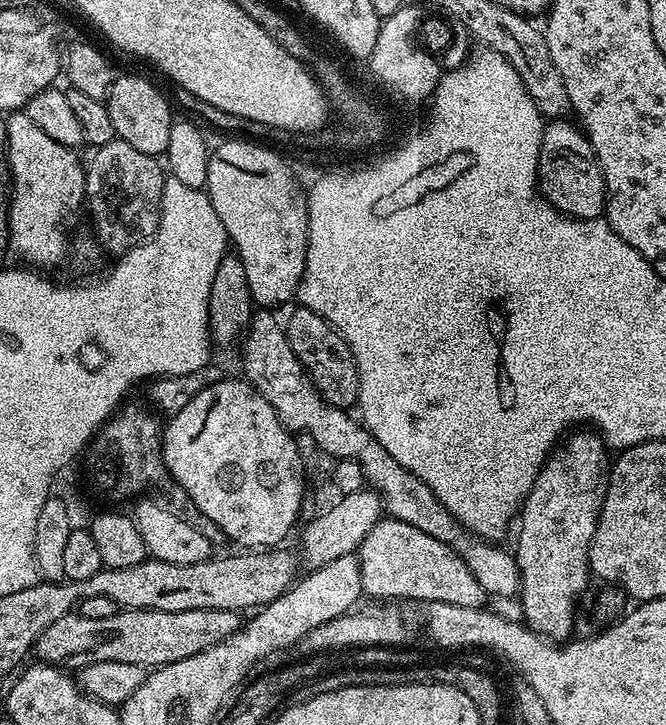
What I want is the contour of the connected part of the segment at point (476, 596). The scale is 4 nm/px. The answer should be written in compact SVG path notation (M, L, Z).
M382 518L373 526L368 534L366 534L363 542L360 543L358 549L358 559L360 561L360 569L362 570L362 586L364 587L364 596L377 596L380 600L388 600L384 602L394 602L390 600L420 600L419 602L450 602L454 606L466 606L467 608L478 608L485 603L486 593L482 590L482 586L478 582L478 578L474 578L474 574L470 574L470 566L466 566L463 558L456 553L453 548L446 546L442 542L438 542L438 538L430 538L430 534L422 534L422 530L418 530L418 526L410 526L401 520L391 518Z

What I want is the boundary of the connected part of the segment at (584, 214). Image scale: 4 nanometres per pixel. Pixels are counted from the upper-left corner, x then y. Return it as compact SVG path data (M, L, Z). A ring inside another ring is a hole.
M560 118L545 127L540 143L540 165L536 171L540 195L565 216L572 216L575 220L599 220L604 216L604 175L596 160L592 143L575 123L572 125L568 122L567 119Z

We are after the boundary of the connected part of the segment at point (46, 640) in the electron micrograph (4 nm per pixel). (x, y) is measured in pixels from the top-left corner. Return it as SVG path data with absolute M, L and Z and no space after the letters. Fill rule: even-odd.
M125 608L110 614L110 618L86 618L73 610L62 618L50 622L42 634L38 634L34 656L41 664L55 664L60 670L83 670L87 664L98 662L126 662L130 666L142 666L145 670L160 668L170 662L182 662L190 654L202 654L218 642L233 636L242 627L242 616L231 608L203 608L202 610L150 610L149 608Z

